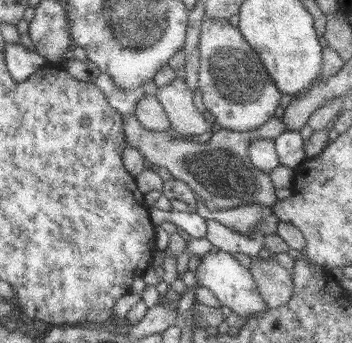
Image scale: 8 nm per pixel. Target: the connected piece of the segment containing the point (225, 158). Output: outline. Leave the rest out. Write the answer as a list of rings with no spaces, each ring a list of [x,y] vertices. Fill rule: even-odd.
[[[133,114],[122,118],[126,145],[136,147],[152,168],[163,167],[169,171],[171,177],[184,181],[210,211],[253,204],[272,208],[278,201],[275,196],[276,187],[271,181],[270,174],[263,173],[251,163],[248,149],[253,139],[258,137],[274,139],[286,132],[286,125],[281,118],[273,117],[261,127],[245,132],[222,128],[213,134],[209,142],[204,143],[174,136],[171,132],[145,129]]]

